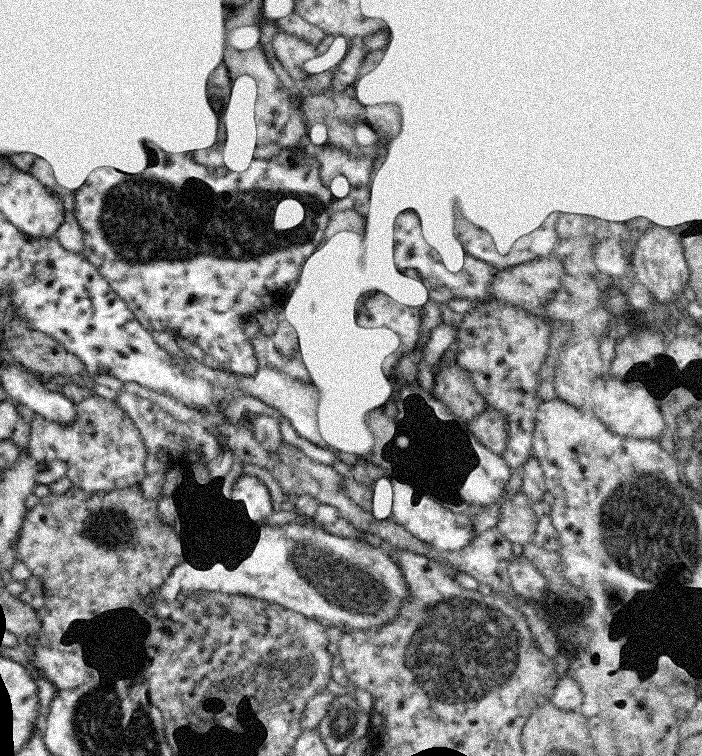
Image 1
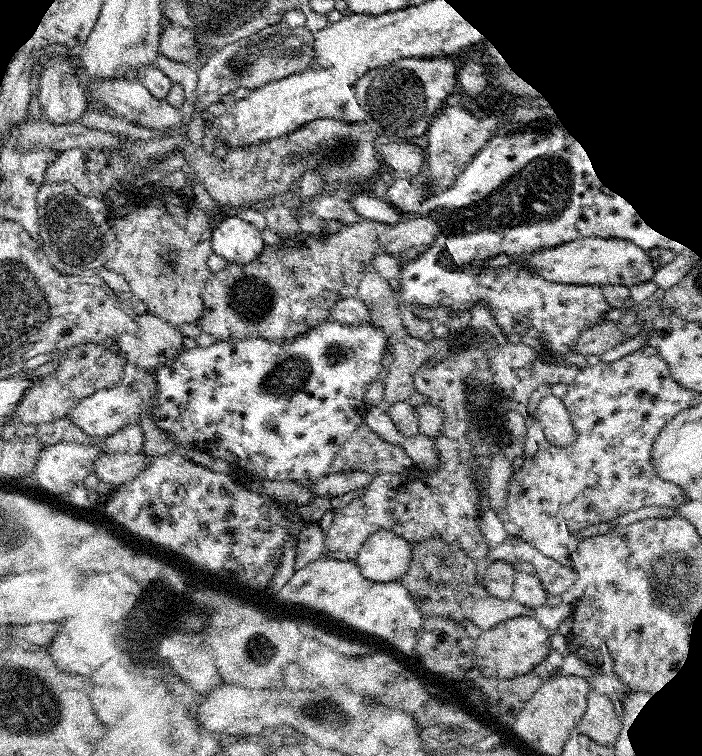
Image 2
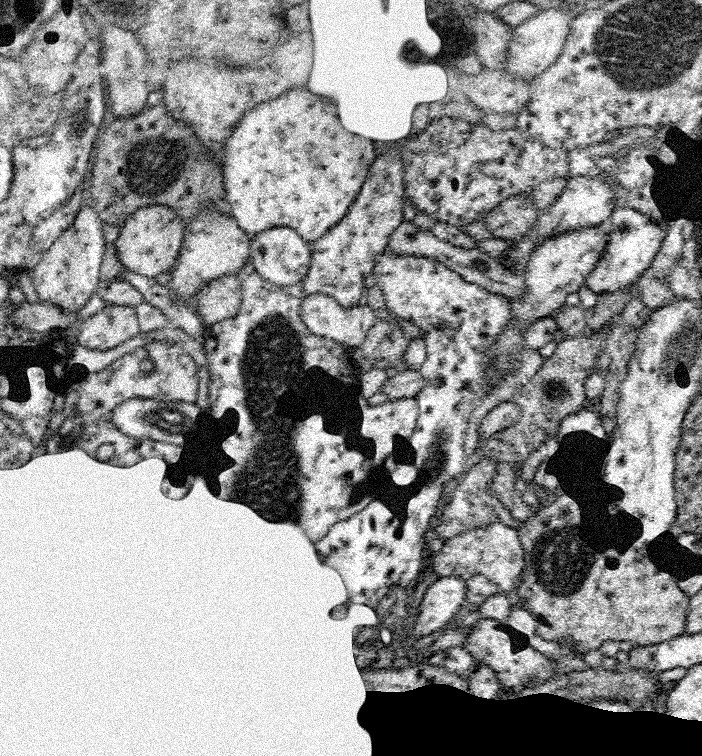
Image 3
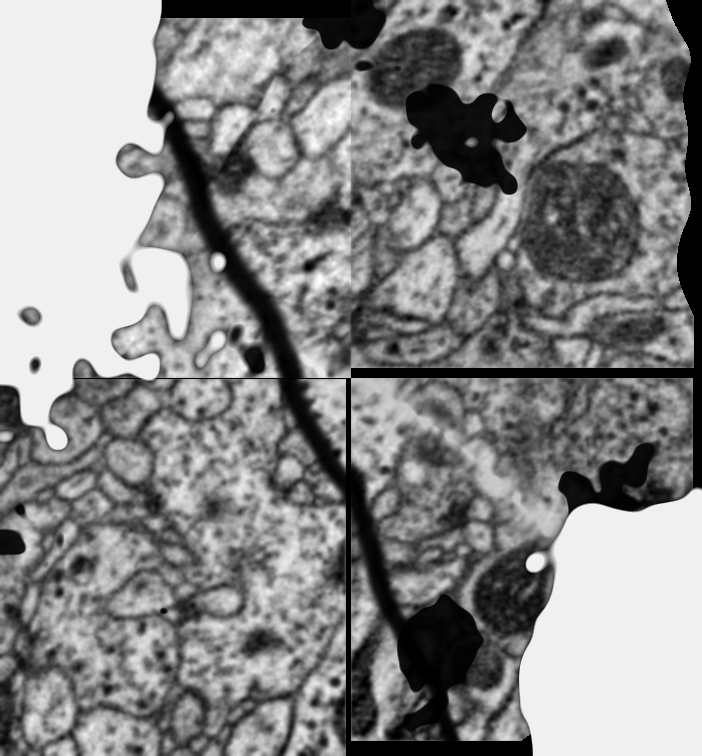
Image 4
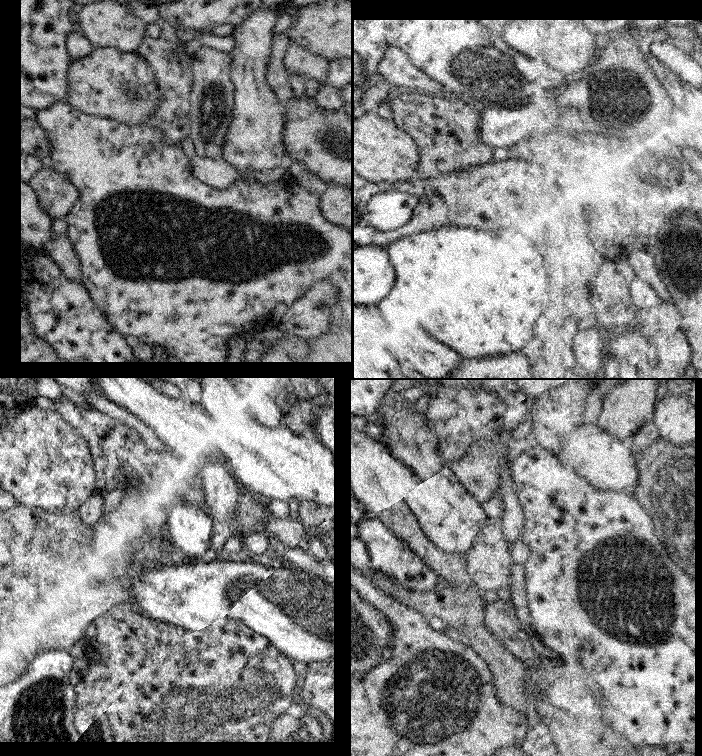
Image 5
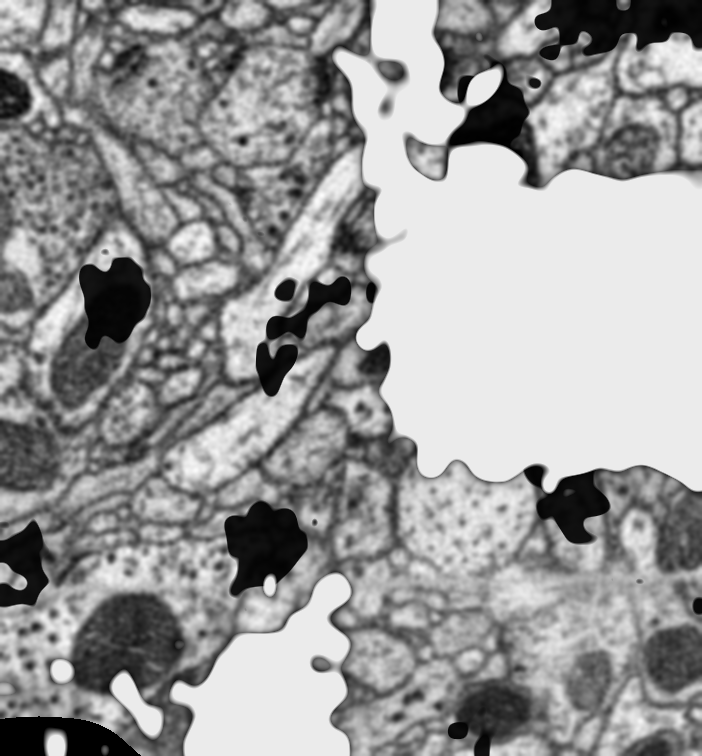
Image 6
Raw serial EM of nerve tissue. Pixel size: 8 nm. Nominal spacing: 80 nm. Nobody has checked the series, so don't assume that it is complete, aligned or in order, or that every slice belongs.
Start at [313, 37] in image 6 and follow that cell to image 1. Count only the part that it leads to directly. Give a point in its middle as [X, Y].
[18, 384]

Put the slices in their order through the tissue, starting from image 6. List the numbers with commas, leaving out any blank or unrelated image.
6, 5, 1, 3, 4, 2

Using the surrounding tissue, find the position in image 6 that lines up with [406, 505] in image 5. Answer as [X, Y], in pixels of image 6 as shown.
[209, 422]

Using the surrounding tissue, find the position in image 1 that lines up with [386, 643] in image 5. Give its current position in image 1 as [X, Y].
[414, 600]

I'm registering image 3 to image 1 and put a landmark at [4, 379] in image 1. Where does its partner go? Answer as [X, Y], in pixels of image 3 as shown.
[405, 652]

